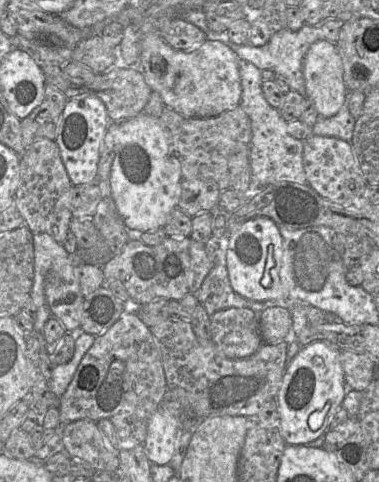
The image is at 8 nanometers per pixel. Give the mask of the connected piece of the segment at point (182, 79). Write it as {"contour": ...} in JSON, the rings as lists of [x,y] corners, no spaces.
{"contour":[[[160,34],[141,38],[138,68],[152,91],[158,92],[165,107],[186,118],[215,117],[240,106],[242,85],[240,58],[226,44],[205,40],[191,51],[176,50]]]}

